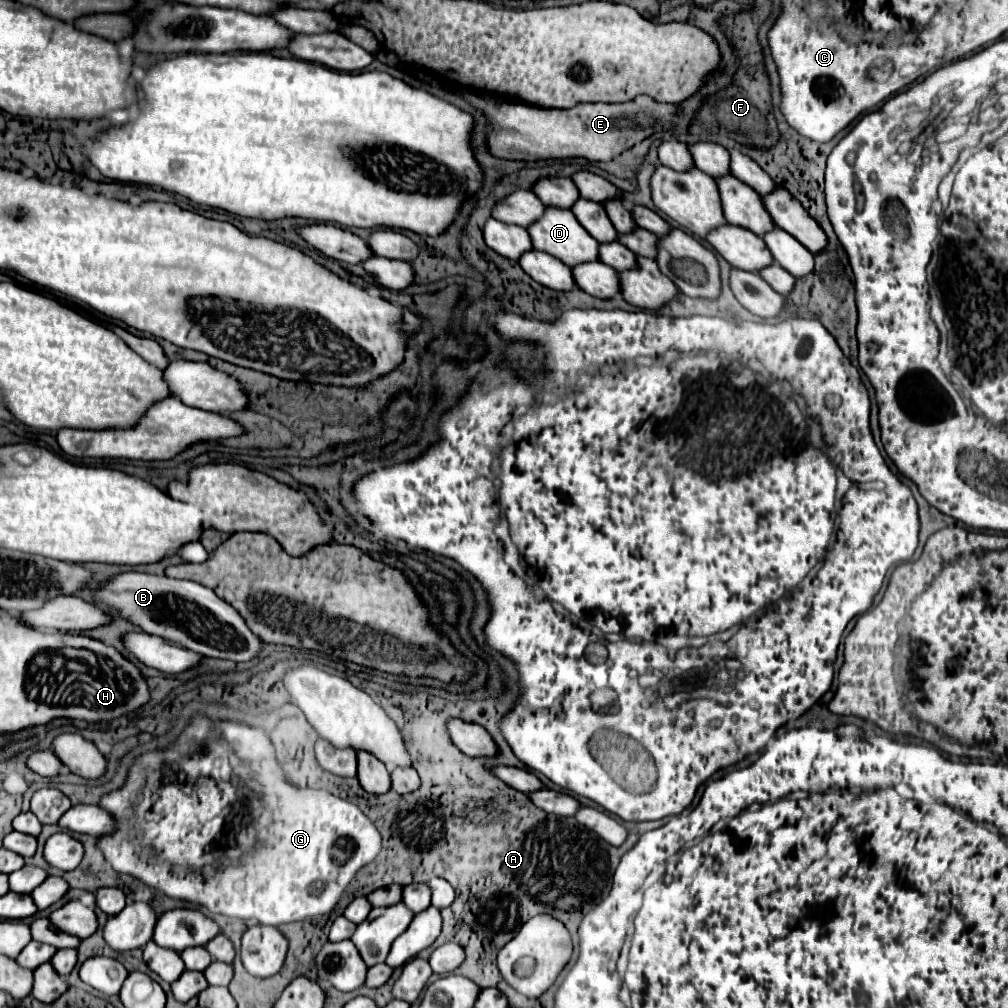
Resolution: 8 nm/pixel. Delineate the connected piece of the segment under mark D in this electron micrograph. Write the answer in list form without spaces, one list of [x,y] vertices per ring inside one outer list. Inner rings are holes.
[[[546,206],[544,214],[536,222],[532,222],[526,230],[528,230],[528,234],[532,238],[532,246],[536,250],[556,256],[566,266],[598,260],[598,242],[592,236],[588,236],[588,232],[584,232],[584,228],[580,228],[580,222],[576,220],[576,216],[566,208]]]

